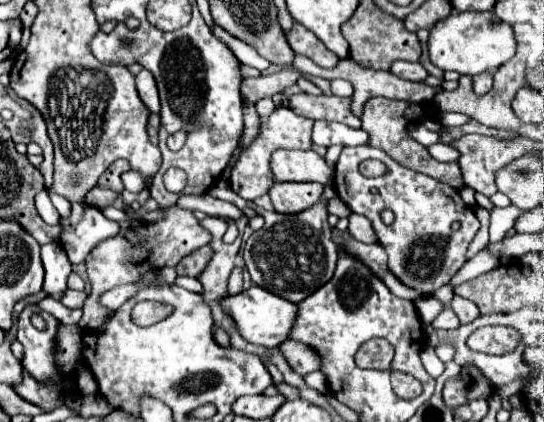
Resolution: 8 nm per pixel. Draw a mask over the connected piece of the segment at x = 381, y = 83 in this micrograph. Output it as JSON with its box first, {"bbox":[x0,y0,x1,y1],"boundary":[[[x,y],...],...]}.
{"bbox":[293,56,439,116],"boundary":[[[297,56],[293,66],[305,74],[313,74],[313,76],[323,76],[327,80],[333,80],[333,78],[343,78],[347,82],[353,84],[353,114],[359,116],[363,112],[363,104],[373,98],[373,96],[385,96],[385,98],[391,98],[391,100],[405,100],[405,102],[431,102],[435,98],[435,94],[439,94],[439,86],[429,86],[425,82],[409,82],[409,80],[403,80],[403,78],[397,78],[393,76],[391,72],[383,72],[383,70],[373,70],[373,68],[363,68],[359,66],[357,62],[353,62],[351,58],[345,58],[345,60],[339,60],[339,64],[333,68],[333,70],[323,70],[319,66],[313,66],[313,62],[305,56]]]}

